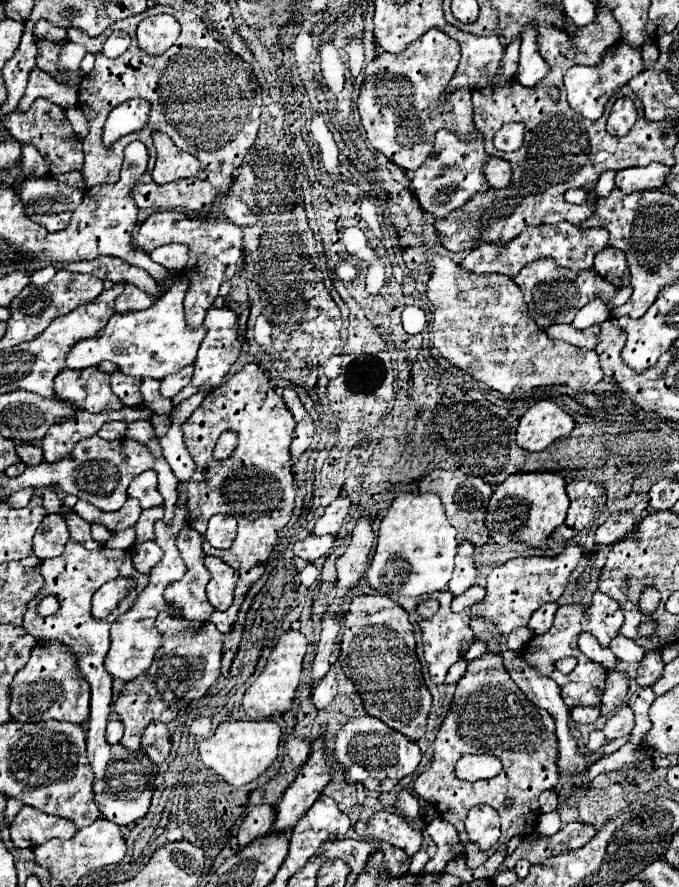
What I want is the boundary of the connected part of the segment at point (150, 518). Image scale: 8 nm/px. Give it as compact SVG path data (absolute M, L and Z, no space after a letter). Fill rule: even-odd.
M156 506L150 510L144 510L140 520L136 522L134 530L136 530L136 544L144 542L144 540L154 540L154 522L164 518L164 506Z

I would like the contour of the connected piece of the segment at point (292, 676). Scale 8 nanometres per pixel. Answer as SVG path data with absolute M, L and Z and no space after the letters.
M290 630L278 638L278 644L274 646L274 650L270 654L264 672L246 690L246 694L242 698L242 706L252 720L264 720L270 716L280 716L292 708L294 694L296 694L298 684L300 684L300 672L302 672L302 660L306 654L306 644L308 644L306 638L296 630Z

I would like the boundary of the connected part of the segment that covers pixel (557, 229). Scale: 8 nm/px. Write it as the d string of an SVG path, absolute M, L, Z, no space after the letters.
M568 222L544 224L544 226L536 226L536 228L524 228L508 244L502 244L502 246L482 244L482 246L478 246L462 260L460 266L464 270L474 272L474 274L498 272L498 274L506 274L506 276L514 278L520 272L520 268L530 264L532 260L542 258L542 256L552 256L558 266L566 266L572 270L586 270L586 268L592 268L596 252L604 250L606 242L608 242L608 232L604 232L604 228L582 228L582 226L574 226Z

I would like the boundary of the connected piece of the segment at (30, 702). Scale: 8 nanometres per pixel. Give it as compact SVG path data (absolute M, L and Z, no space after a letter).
M42 640L34 646L28 664L14 676L10 688L10 716L16 722L64 720L82 724L90 714L88 682L76 672L76 656L56 640Z

